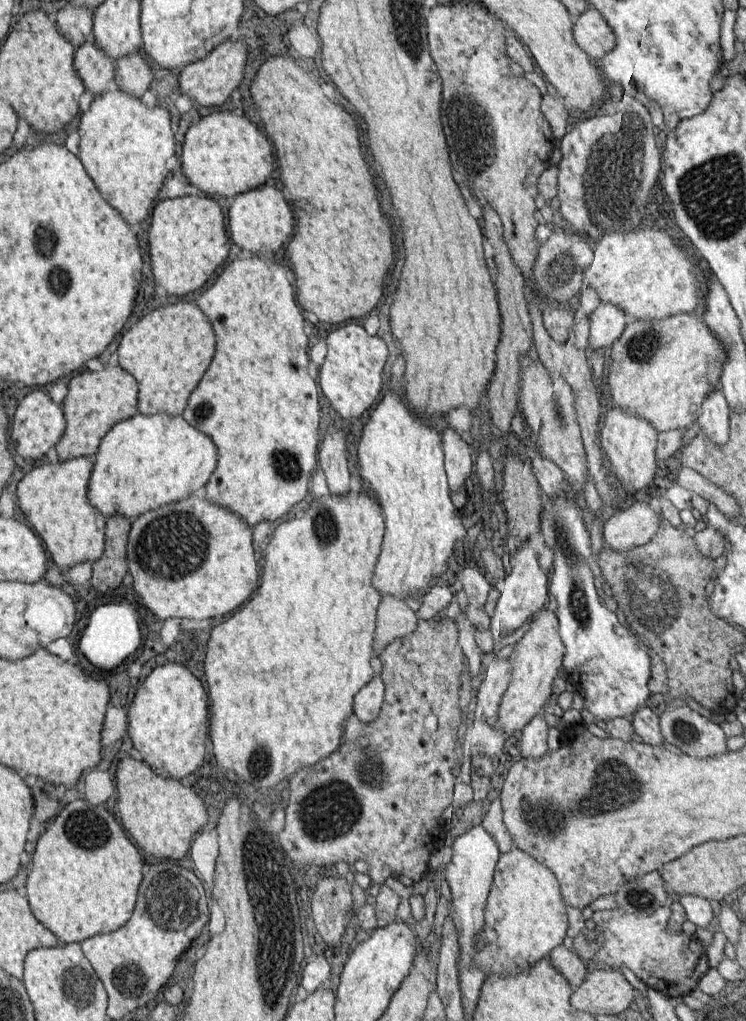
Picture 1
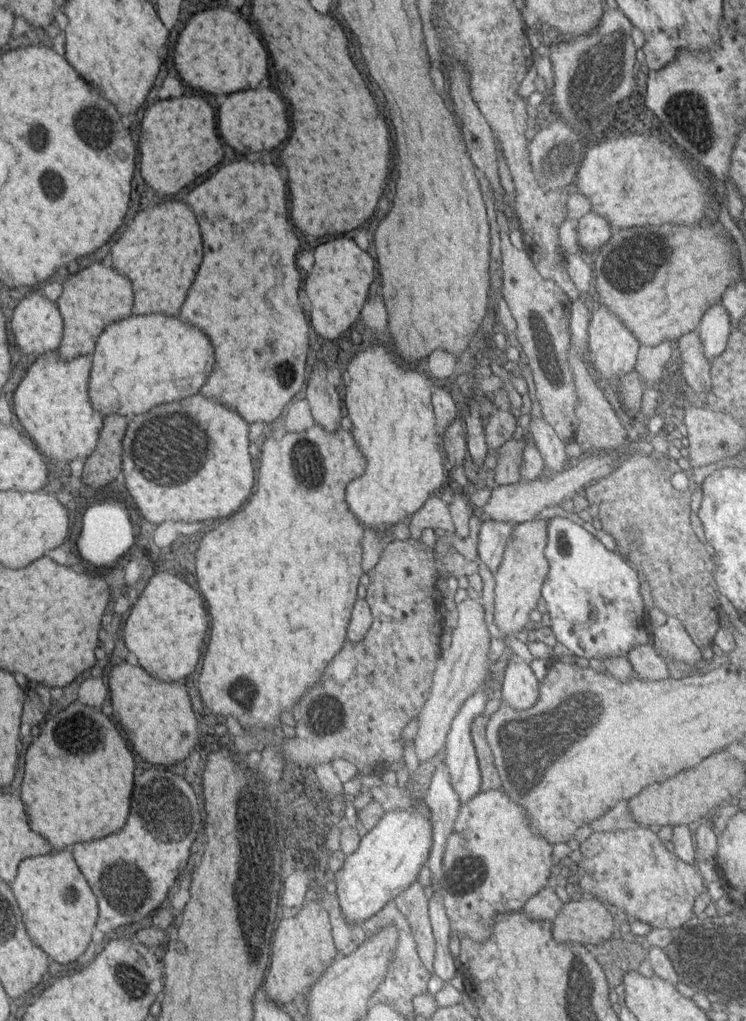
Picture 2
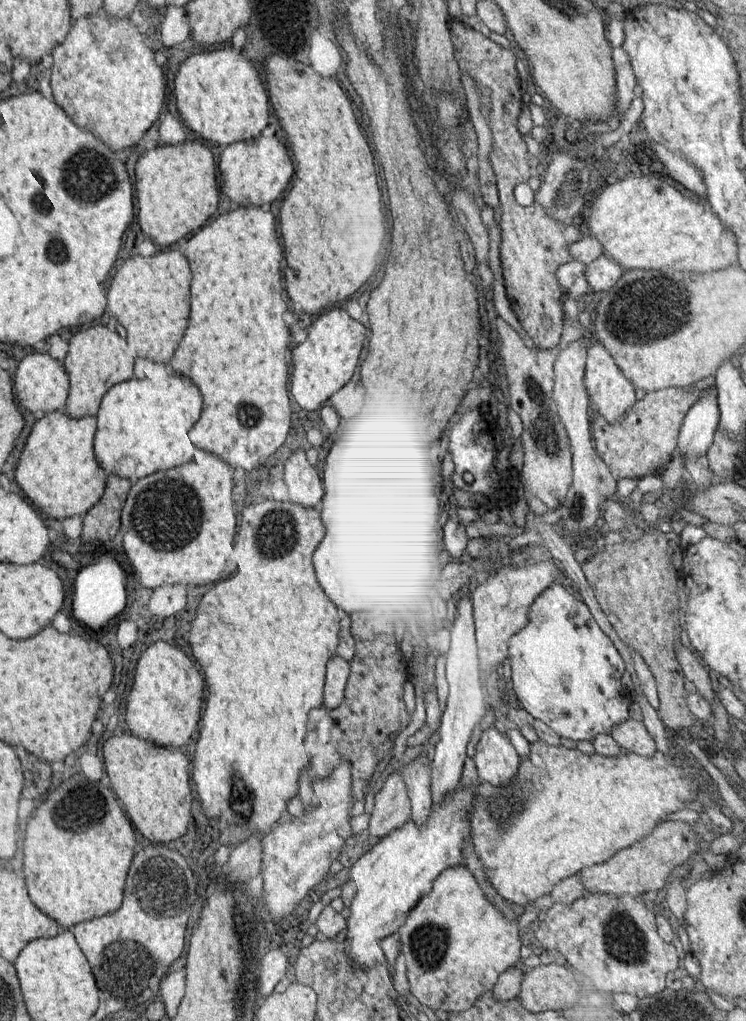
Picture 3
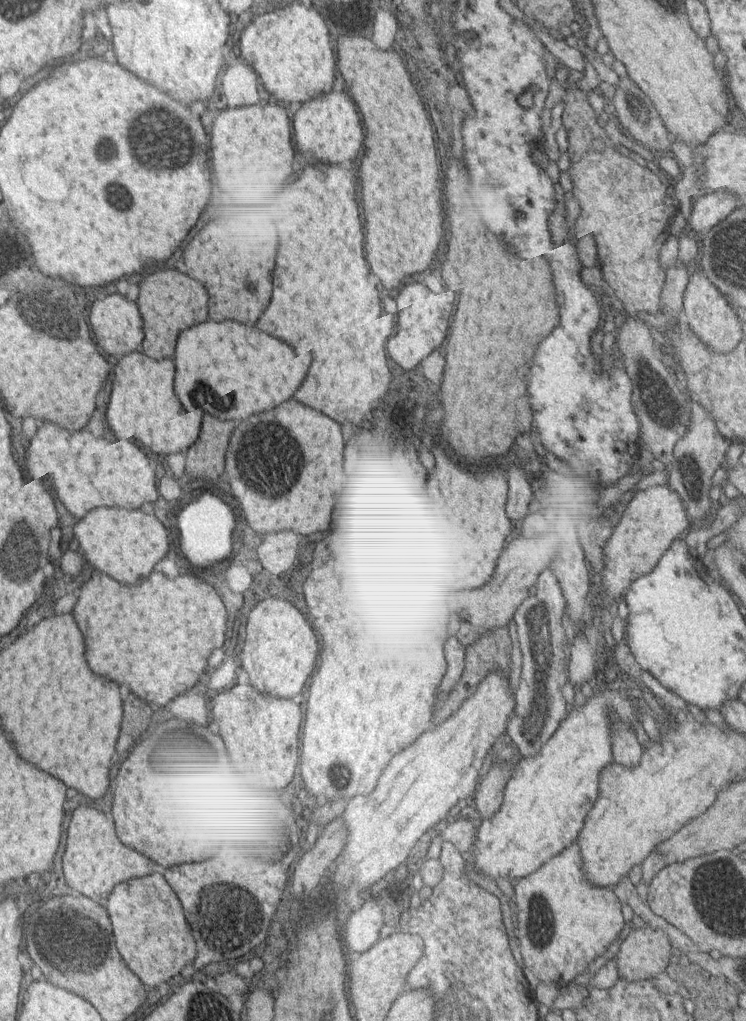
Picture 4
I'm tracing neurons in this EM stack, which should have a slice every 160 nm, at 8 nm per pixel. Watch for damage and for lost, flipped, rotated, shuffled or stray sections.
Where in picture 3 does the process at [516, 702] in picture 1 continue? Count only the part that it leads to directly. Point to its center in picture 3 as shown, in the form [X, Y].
[501, 605]

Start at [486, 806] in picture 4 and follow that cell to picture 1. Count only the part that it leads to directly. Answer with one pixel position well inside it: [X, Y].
[496, 678]

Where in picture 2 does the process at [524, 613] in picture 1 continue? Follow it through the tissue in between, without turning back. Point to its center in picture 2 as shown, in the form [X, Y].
[493, 537]

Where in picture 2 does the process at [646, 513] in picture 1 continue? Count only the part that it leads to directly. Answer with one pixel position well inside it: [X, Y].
[518, 503]

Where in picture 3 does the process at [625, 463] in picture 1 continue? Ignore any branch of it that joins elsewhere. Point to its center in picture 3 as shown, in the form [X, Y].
[611, 395]

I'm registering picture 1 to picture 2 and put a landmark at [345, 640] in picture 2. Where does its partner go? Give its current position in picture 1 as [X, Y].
[355, 728]

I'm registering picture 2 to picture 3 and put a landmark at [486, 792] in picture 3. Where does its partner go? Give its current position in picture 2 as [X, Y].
[509, 730]

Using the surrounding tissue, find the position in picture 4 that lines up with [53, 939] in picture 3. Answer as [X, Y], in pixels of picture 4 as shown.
[147, 888]

